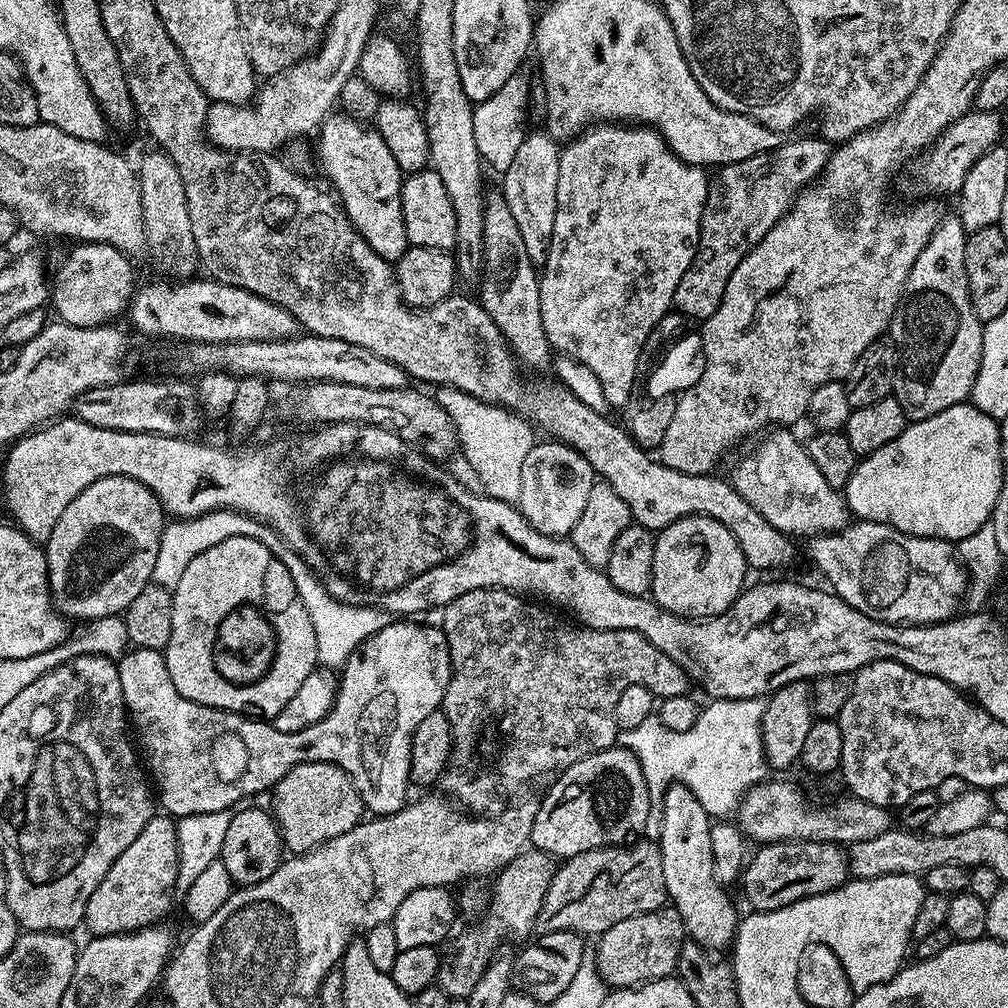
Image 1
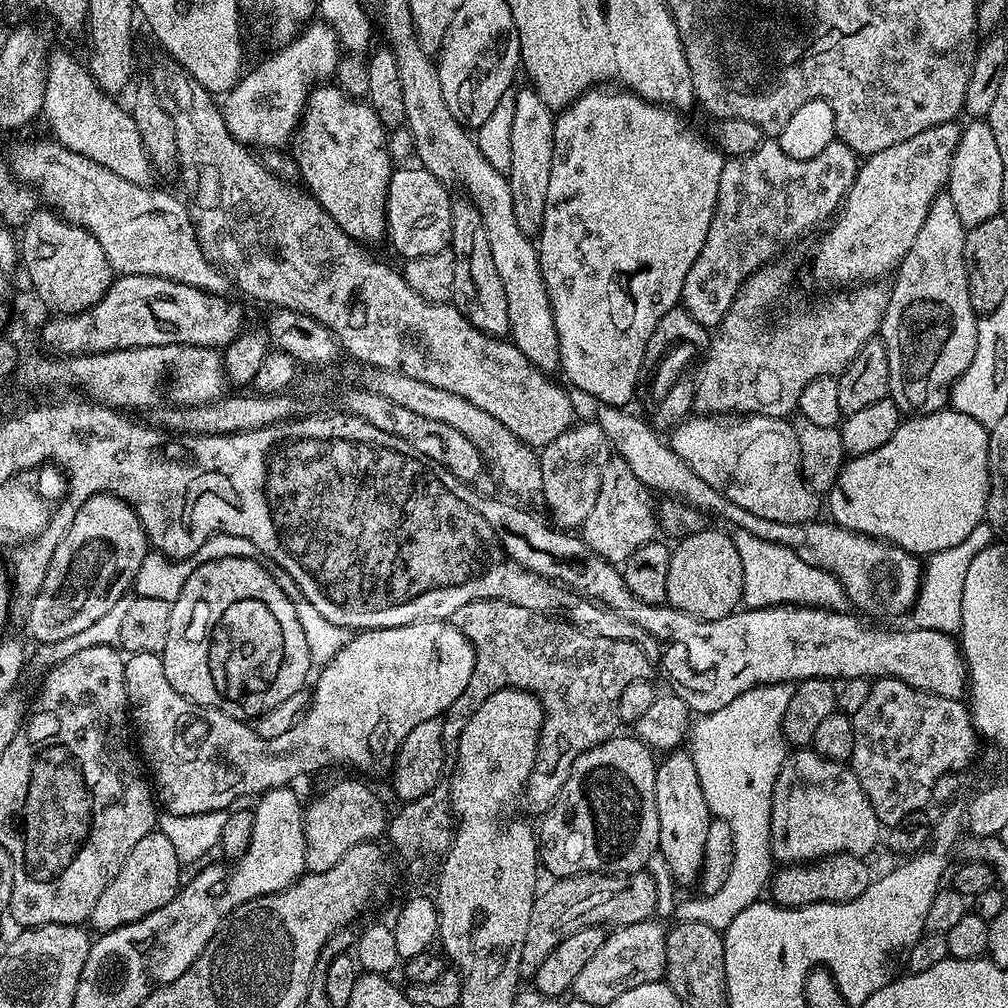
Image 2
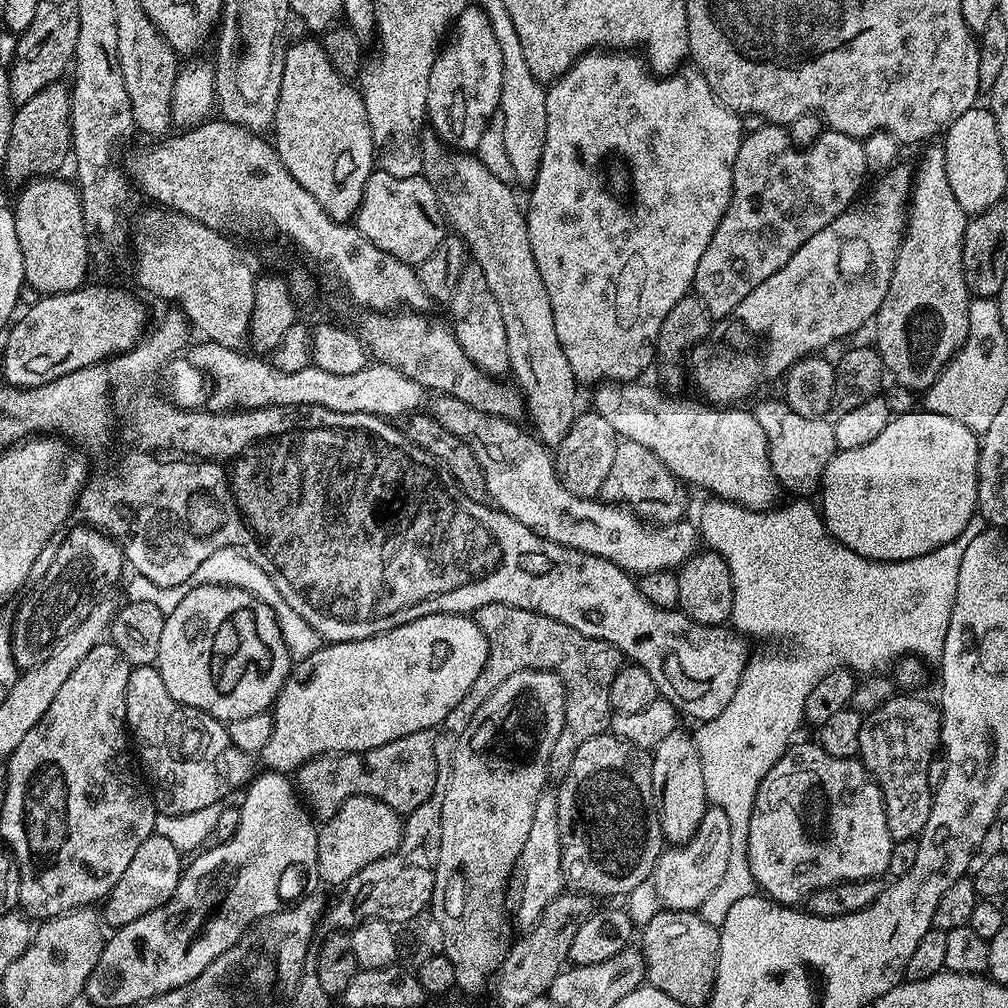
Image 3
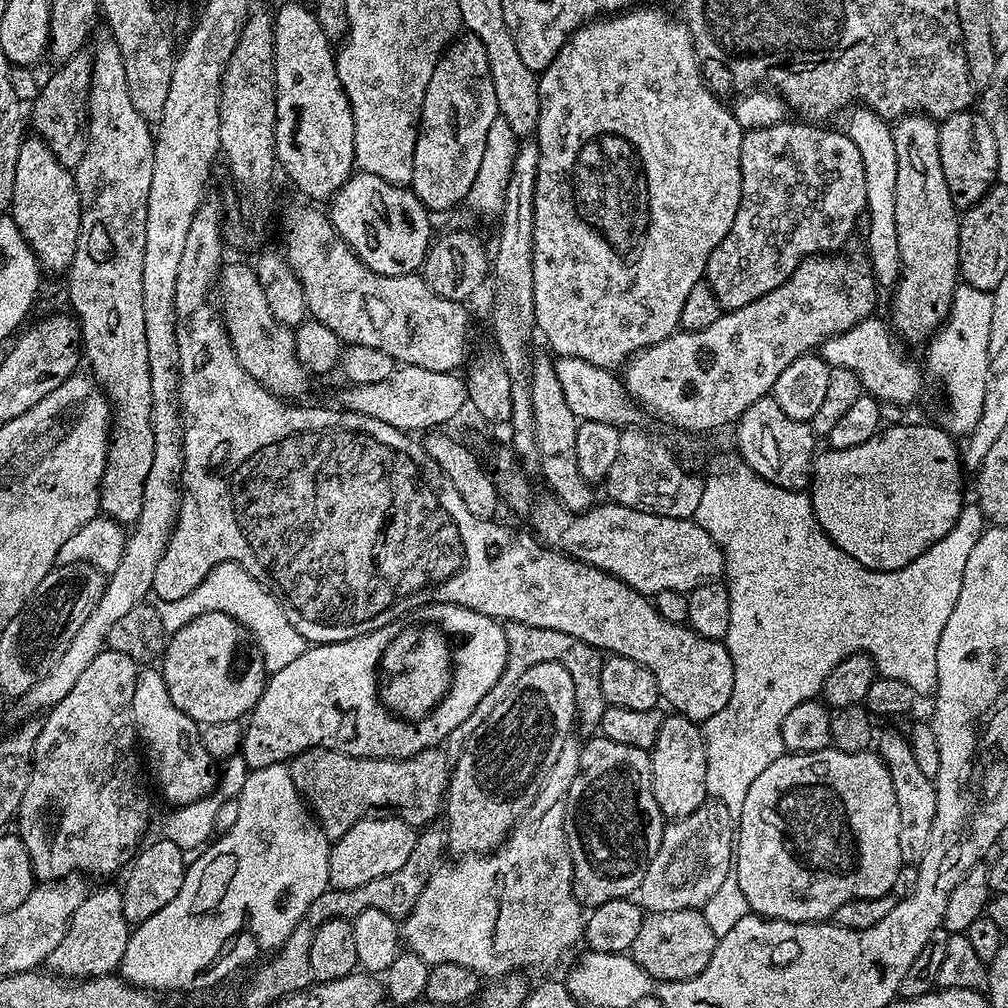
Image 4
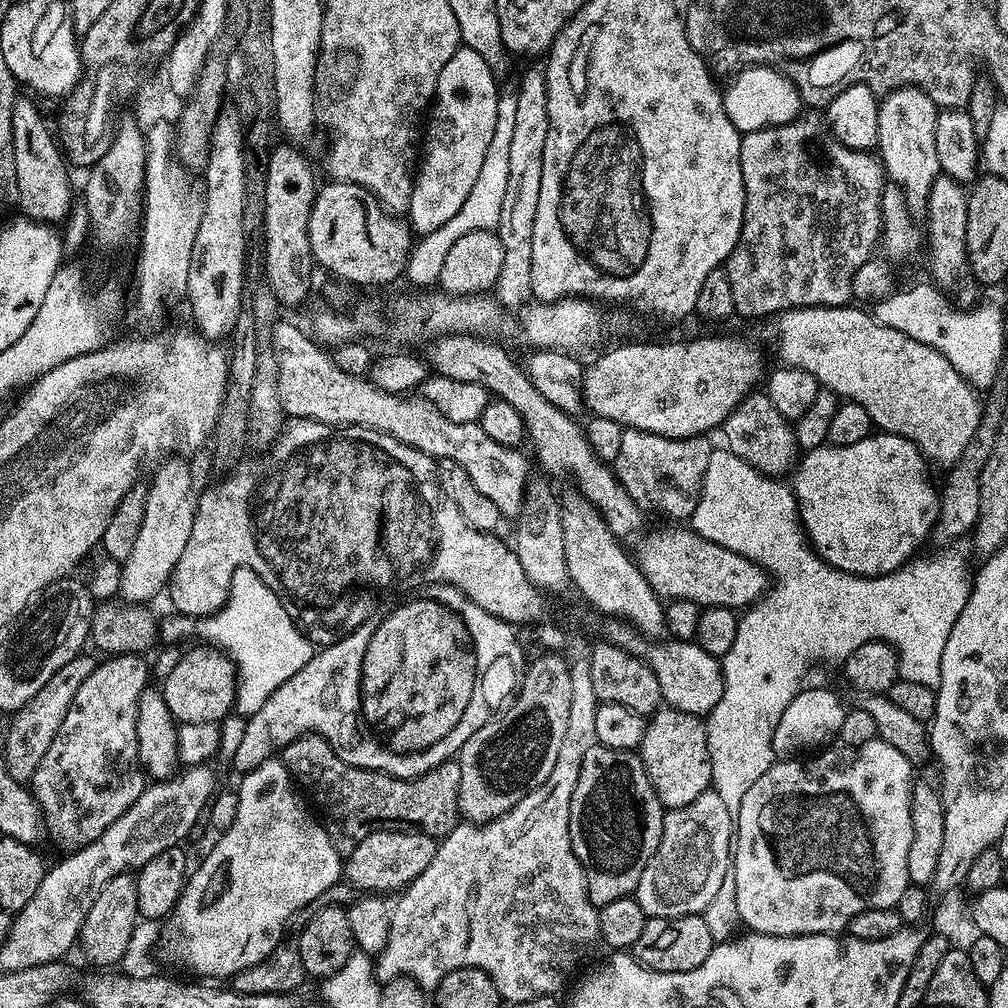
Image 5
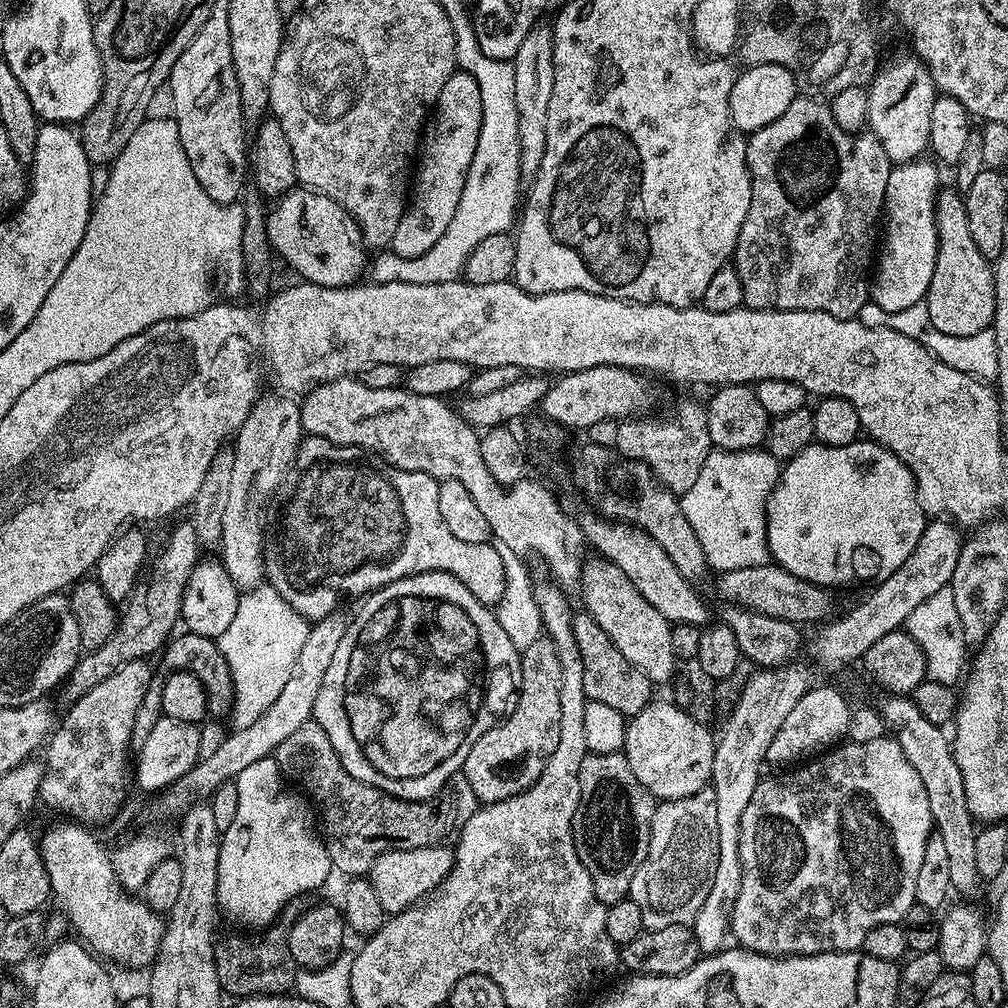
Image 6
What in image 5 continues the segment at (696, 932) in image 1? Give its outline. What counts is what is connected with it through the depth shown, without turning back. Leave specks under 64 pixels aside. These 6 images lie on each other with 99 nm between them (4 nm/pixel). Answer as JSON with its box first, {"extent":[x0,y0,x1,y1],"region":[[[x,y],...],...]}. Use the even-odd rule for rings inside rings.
{"extent":[638,707,712,809],"region":[[[661,707],[645,723],[638,755],[665,809],[686,806],[694,802],[698,794],[709,791],[712,771],[708,730],[701,717],[677,708]]]}

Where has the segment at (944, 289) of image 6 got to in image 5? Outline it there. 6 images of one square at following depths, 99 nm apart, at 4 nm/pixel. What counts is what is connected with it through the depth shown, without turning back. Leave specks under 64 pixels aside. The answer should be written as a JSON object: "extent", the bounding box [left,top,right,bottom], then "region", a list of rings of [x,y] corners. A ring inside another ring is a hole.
{"extent":[926,174,981,306],"region":[[[943,174],[936,177],[934,186],[930,186],[930,198],[926,209],[928,216],[928,268],[932,271],[931,283],[935,284],[953,304],[972,306],[981,299],[981,285],[972,275],[968,264],[968,247],[966,246],[966,210],[968,209],[968,192],[965,185]]]}

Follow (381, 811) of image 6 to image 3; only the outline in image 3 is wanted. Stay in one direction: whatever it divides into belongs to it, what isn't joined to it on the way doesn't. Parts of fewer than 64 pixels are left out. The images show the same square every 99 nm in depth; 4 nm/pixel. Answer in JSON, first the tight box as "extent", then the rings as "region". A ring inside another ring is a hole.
{"extent":[294,728,438,822],"region":[[[431,728],[408,732],[402,738],[394,742],[386,742],[386,746],[378,746],[374,750],[365,752],[341,752],[326,756],[315,756],[301,764],[294,773],[294,787],[309,813],[317,821],[323,822],[331,818],[333,814],[351,796],[369,796],[375,800],[386,802],[394,811],[407,814],[413,812],[418,806],[422,806],[427,800],[433,799],[438,792],[438,777],[436,774],[436,759],[434,758],[434,742],[436,732]]]}

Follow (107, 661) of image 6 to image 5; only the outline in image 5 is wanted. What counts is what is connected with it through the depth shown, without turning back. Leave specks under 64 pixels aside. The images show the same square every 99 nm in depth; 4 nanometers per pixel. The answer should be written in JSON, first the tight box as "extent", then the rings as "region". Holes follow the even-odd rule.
{"extent":[2,654,98,785],"region":[[[81,654],[74,657],[26,706],[22,706],[11,717],[12,726],[8,730],[8,738],[4,742],[4,756],[2,762],[8,768],[10,778],[14,778],[19,784],[27,785],[32,775],[38,770],[42,758],[46,758],[46,750],[50,750],[50,742],[54,742],[54,734],[62,727],[62,721],[66,719],[66,710],[70,710],[70,702],[74,702],[74,694],[78,694],[78,686],[90,678],[90,674],[98,663],[95,655]]]}

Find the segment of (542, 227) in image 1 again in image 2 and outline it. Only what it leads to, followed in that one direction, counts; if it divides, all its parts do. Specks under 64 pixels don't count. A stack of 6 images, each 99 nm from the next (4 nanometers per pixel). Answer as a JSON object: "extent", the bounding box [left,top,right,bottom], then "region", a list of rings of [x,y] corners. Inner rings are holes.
{"extent":[506,86,554,237],"region":[[[525,86],[515,93],[514,127],[510,129],[510,170],[506,173],[510,194],[514,198],[514,218],[528,237],[537,235],[542,226],[542,214],[546,204],[546,189],[550,183],[550,162],[554,154],[553,109],[538,98],[536,89]]]}

